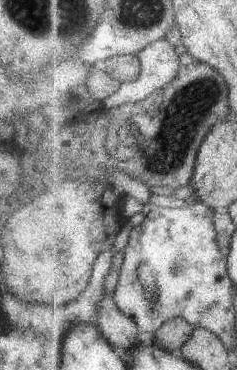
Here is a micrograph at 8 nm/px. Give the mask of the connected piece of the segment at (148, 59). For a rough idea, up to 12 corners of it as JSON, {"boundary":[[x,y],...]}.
{"boundary":[[165,39],[138,55],[141,75],[102,102],[143,101],[179,75],[179,51]]}

